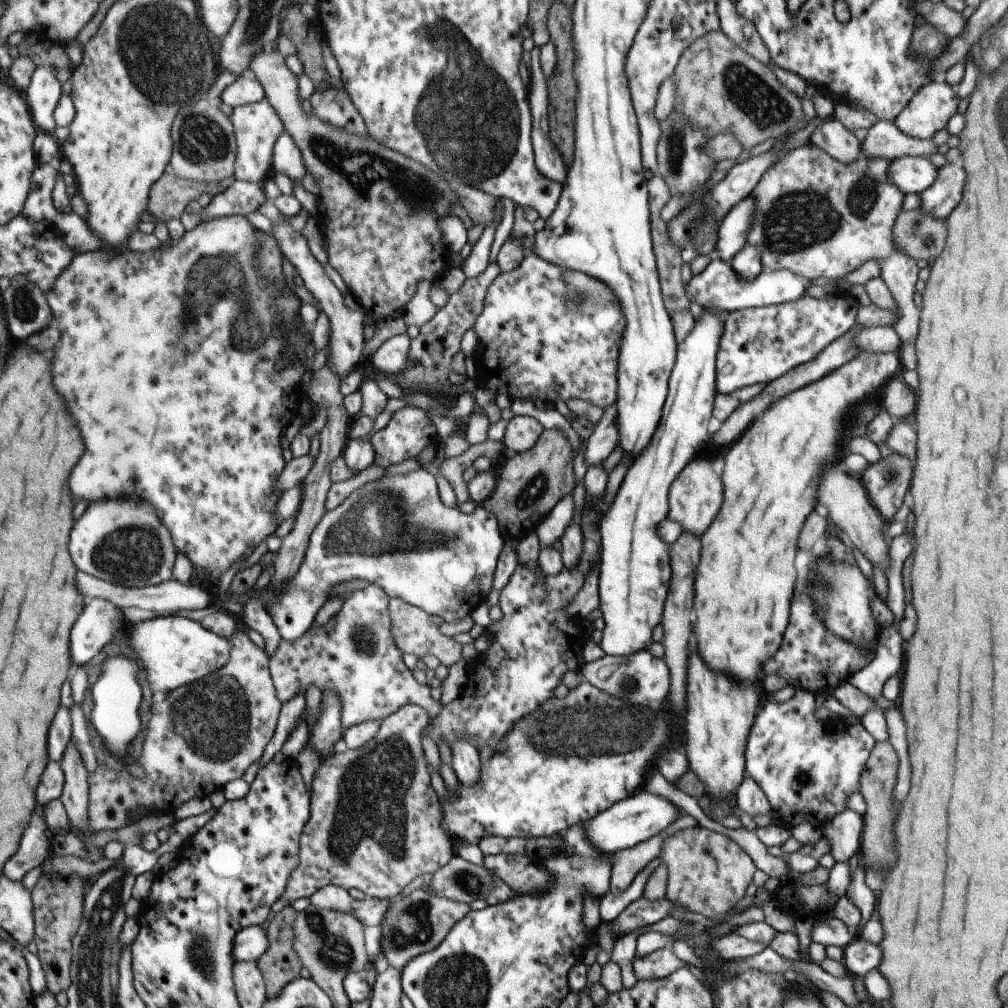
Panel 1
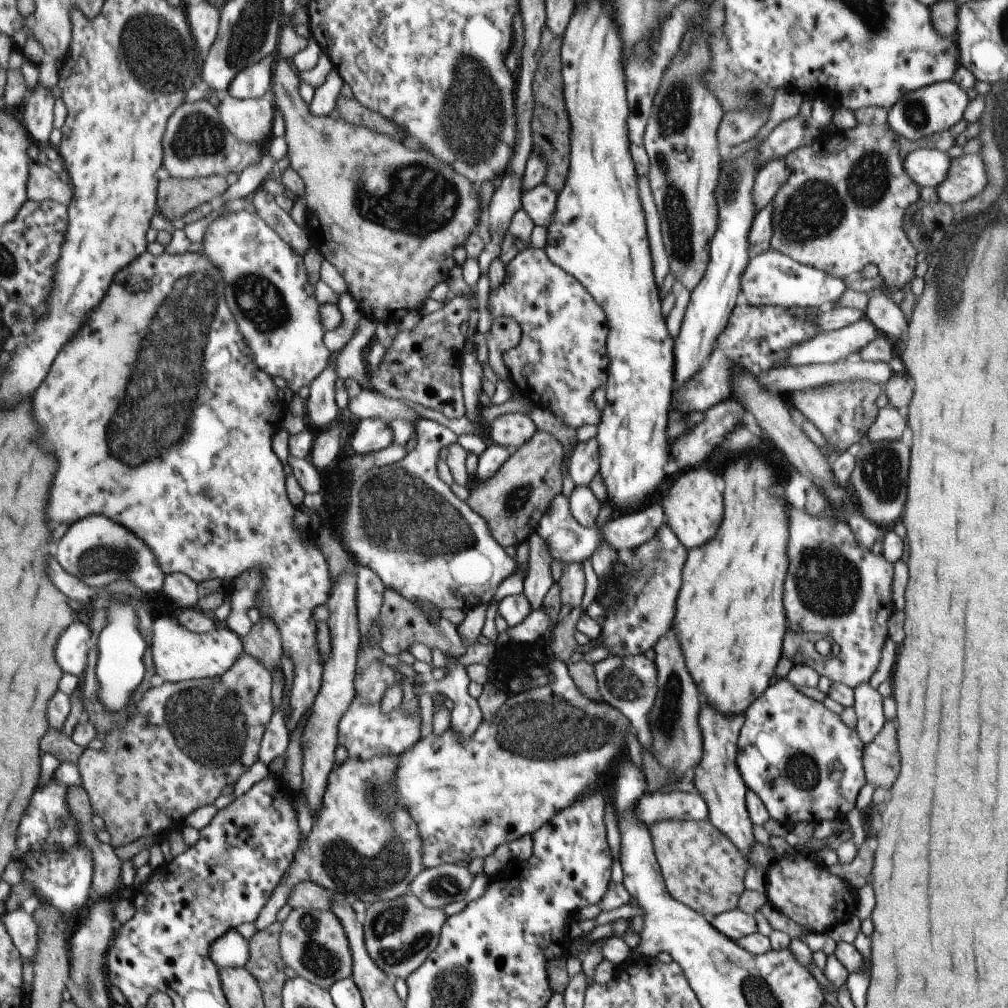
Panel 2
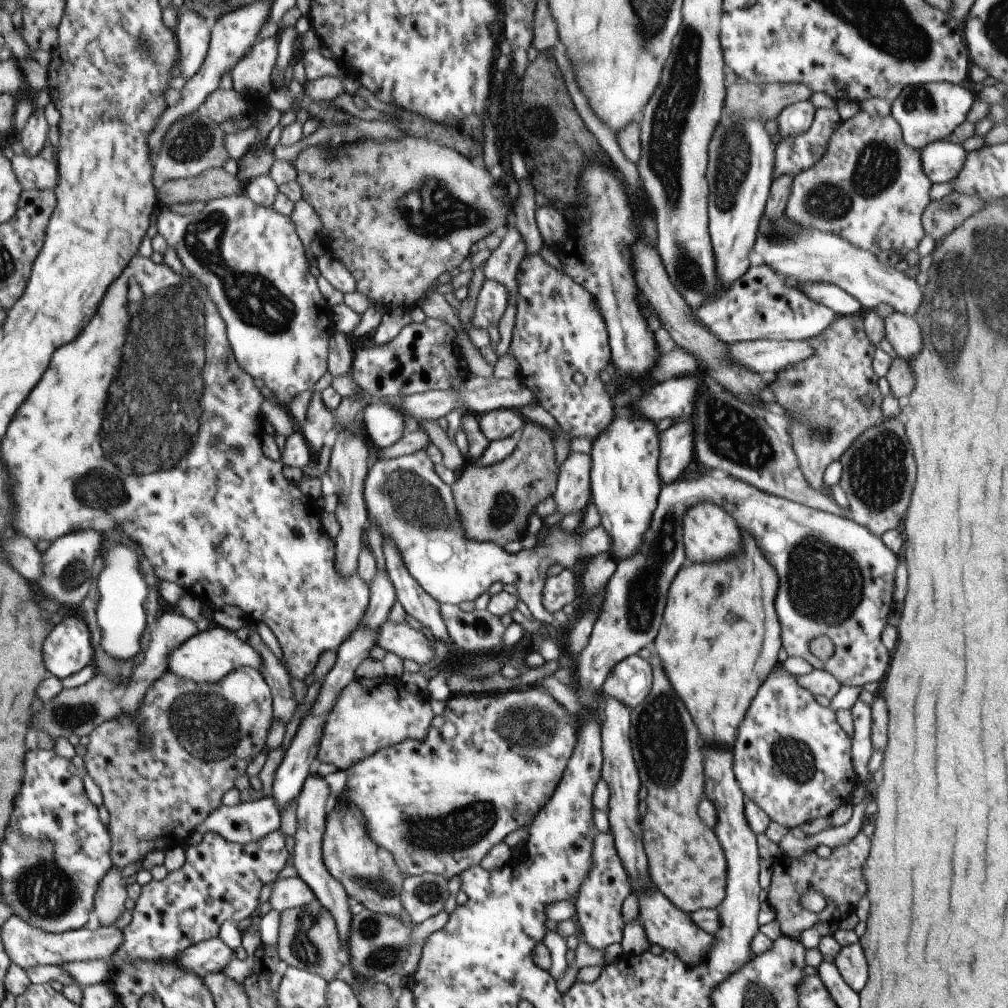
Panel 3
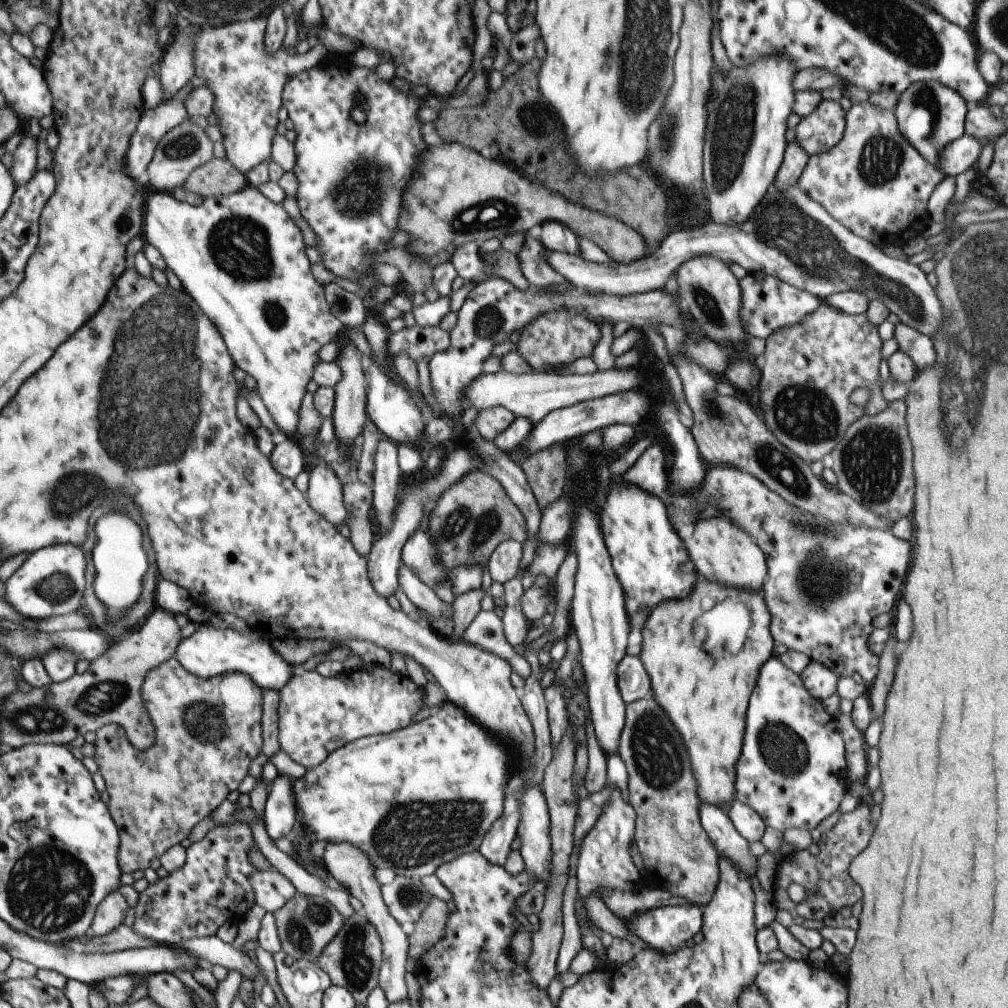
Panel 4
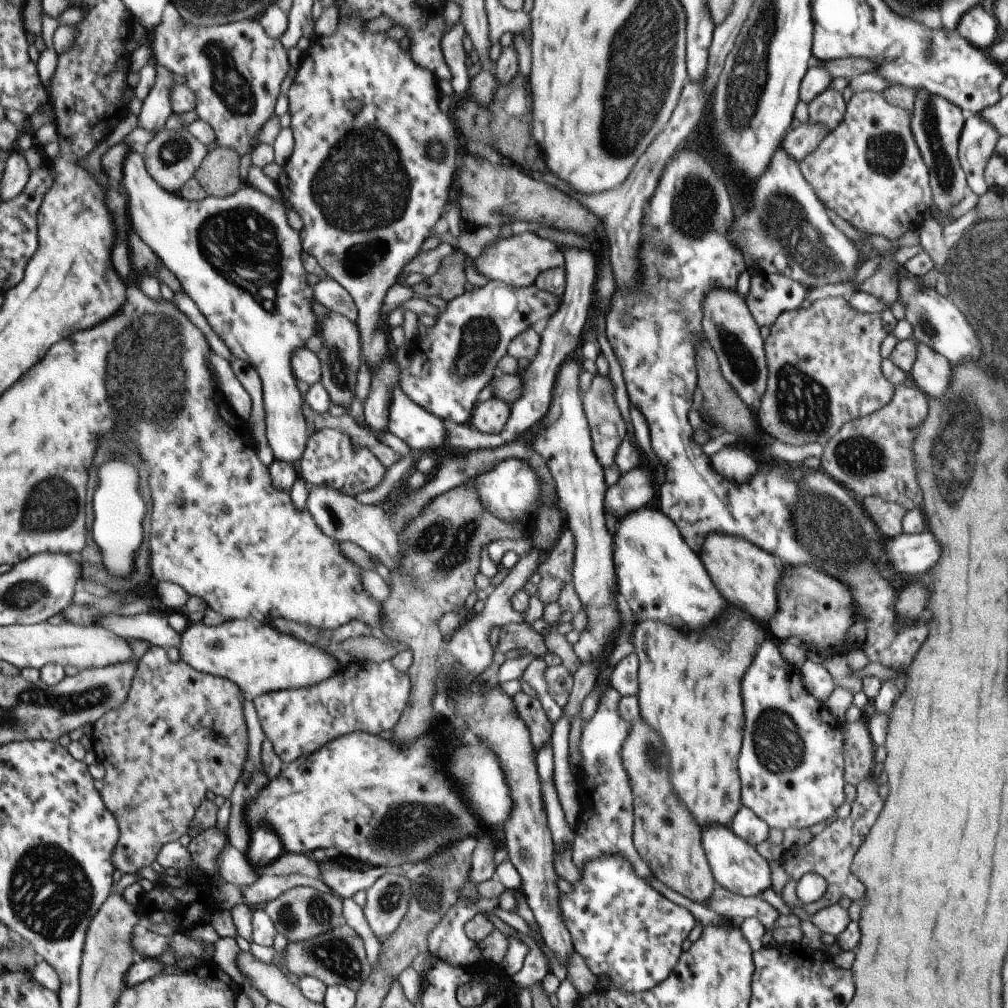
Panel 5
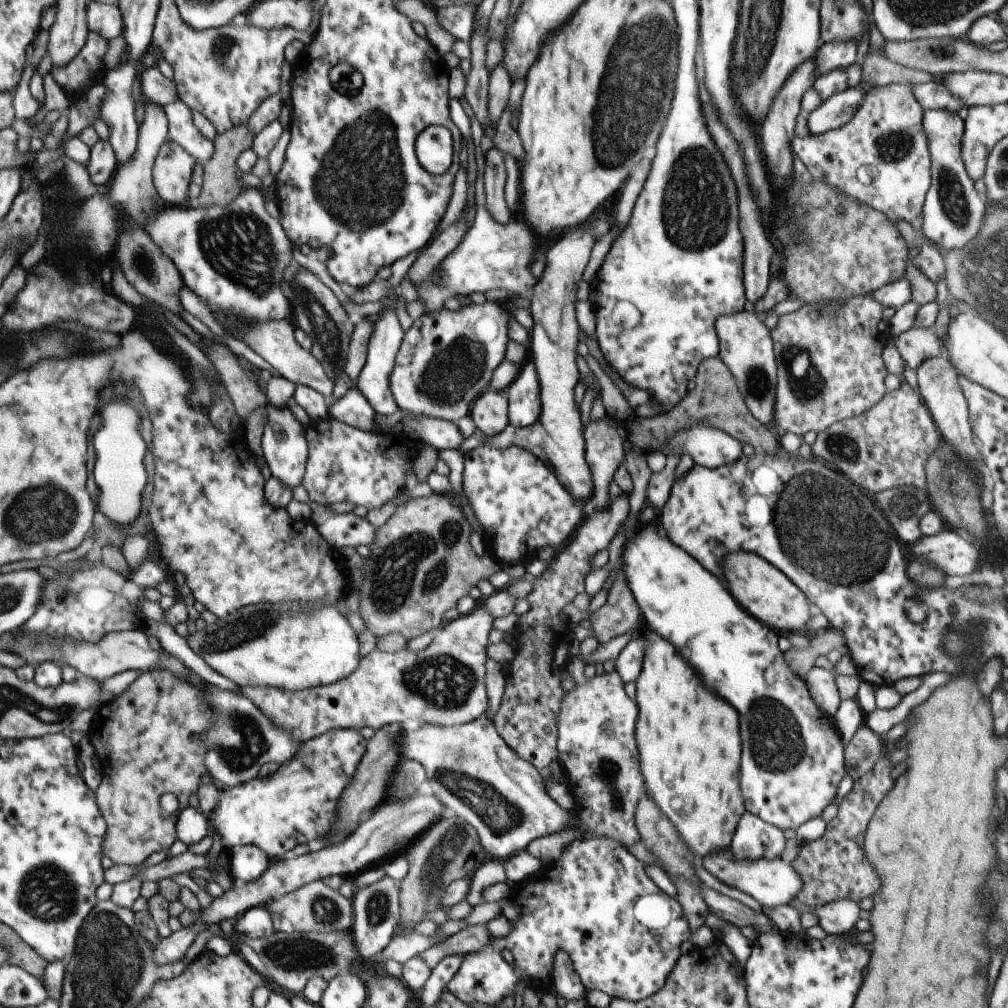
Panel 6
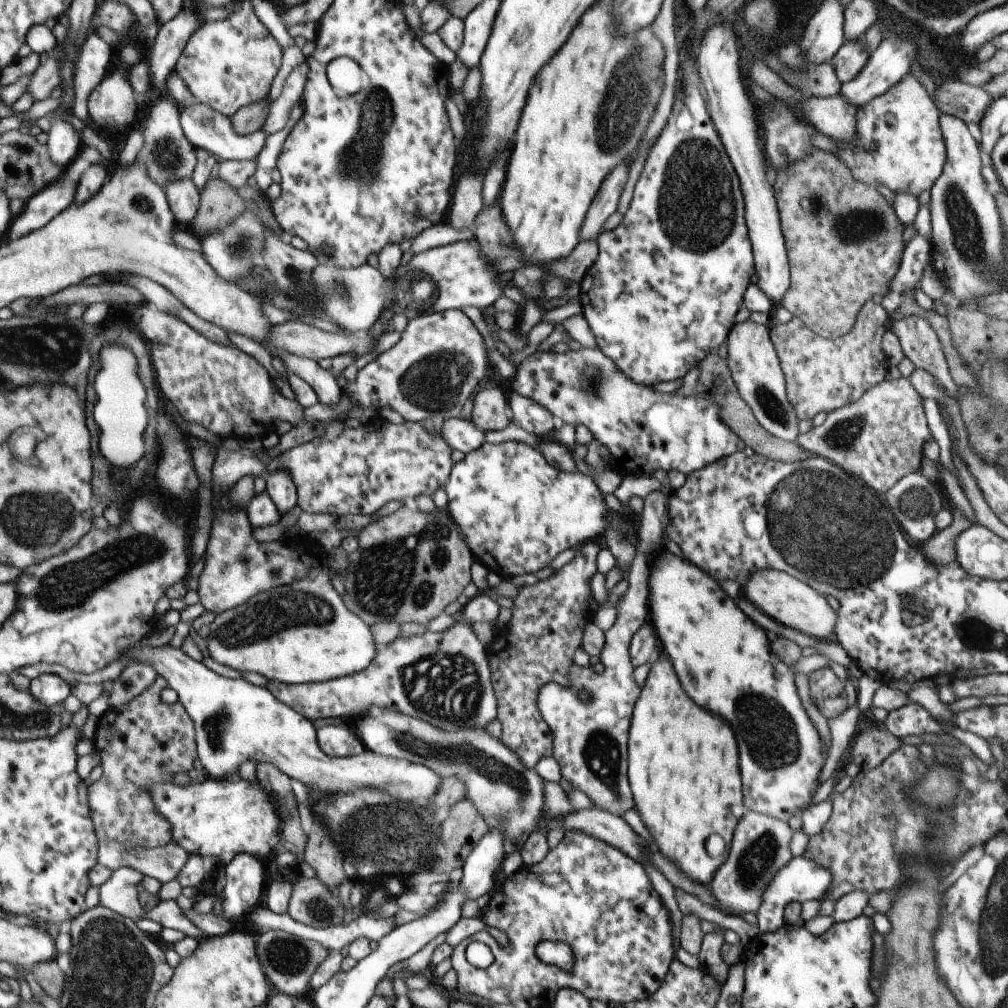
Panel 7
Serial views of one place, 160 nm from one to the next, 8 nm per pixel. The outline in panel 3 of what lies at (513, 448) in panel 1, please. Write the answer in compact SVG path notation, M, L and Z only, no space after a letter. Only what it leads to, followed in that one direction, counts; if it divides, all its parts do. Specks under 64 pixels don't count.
M499 409L478 416L478 424L488 442L518 434L525 424L523 417L513 409Z

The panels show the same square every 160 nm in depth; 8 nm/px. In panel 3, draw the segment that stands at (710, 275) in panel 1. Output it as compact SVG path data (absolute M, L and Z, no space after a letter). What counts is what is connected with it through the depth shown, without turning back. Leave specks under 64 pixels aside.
M817 283L805 284L805 286L798 286L801 292L807 294L809 300L819 302L822 306L829 308L835 315L853 315L861 308L859 302L852 298L833 284Z

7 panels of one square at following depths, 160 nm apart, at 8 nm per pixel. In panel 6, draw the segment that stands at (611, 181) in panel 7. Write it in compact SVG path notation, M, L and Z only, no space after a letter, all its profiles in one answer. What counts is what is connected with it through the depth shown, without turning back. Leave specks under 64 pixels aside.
M573 230L555 242L545 260L545 270L541 278L533 286L531 296L531 358L535 364L540 389L540 414L537 422L527 427L513 427L507 424L499 434L484 437L487 447L505 449L515 446L524 449L545 464L556 480L564 486L573 501L587 504L592 496L592 479L584 458L584 439L581 434L580 410L573 400L573 386L577 384L577 322L575 322L575 290L581 280L581 272L585 270L589 250L593 246L593 236L585 230Z

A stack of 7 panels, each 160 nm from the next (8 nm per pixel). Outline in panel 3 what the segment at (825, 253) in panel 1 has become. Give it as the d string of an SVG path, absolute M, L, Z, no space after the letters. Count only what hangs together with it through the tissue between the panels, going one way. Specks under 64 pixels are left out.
M860 110L851 118L841 121L827 140L825 154L813 166L793 177L789 198L785 202L785 216L801 224L803 228L833 232L843 240L849 240L855 248L877 254L881 250L893 250L903 256L915 250L924 236L921 214L929 204L931 180L925 176L921 154L903 143L899 124L888 116L869 116Z

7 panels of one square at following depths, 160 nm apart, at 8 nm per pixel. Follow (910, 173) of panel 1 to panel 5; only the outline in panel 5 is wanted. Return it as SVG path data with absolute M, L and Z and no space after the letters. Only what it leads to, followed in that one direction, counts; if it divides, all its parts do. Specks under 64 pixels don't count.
M972 115L964 120L958 139L957 159L966 179L968 190L978 197L988 190L983 170L995 148L998 133L981 116Z

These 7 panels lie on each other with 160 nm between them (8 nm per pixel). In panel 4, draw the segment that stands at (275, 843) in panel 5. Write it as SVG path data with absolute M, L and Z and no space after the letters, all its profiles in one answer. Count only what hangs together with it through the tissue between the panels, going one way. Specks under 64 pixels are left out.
M277 775L271 782L262 812L262 824L272 843L279 845L285 835L291 834L297 824L295 798L291 792L292 780Z

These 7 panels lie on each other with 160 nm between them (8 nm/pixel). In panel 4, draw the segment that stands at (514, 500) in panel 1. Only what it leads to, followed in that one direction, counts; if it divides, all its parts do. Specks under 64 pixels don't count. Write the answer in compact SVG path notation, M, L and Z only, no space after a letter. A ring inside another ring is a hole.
M549 446L528 456L520 465L525 481L542 513L545 506L563 494L565 454L563 446ZM486 470L469 472L451 484L439 496L426 521L429 538L437 548L437 564L445 574L465 566L486 568L490 555L501 542L512 540L514 545L519 545L527 538L525 518Z

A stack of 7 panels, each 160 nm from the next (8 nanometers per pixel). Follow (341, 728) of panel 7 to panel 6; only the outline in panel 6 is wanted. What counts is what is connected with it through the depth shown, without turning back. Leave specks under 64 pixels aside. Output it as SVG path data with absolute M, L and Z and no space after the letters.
M334 729L307 740L293 754L292 759L281 763L271 776L250 779L243 785L220 788L219 802L210 813L210 822L221 837L223 851L235 853L241 846L253 845L269 858L292 855L295 846L323 838L335 822L335 810L341 792L351 782L351 776L365 753L366 746L357 729Z

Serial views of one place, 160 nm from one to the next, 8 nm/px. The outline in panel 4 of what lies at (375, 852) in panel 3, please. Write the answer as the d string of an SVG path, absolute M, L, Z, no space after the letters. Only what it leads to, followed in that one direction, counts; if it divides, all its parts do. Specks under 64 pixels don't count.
M326 842L323 853L322 865L326 868L329 875L333 876L335 882L343 886L348 894L351 894L359 902L361 902L361 912L367 922L371 924L373 930L379 936L381 944L381 967L378 971L378 988L383 990L383 995L388 1004L401 1002L407 997L406 985L404 982L406 953L407 953L407 936L401 930L401 926L389 916L387 906L381 900L379 892L380 884L373 876L373 868L369 858L365 858L365 852L361 852L359 848L353 848L351 844L329 844Z

